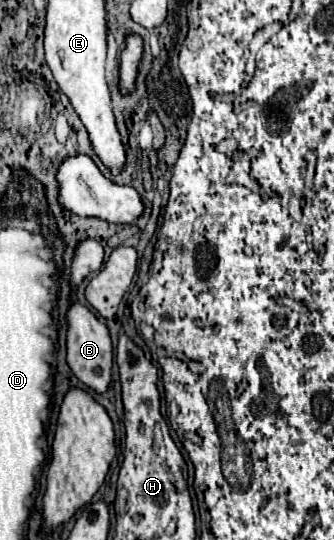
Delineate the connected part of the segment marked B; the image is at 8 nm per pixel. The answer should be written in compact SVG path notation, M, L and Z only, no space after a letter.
M75 300L67 312L67 320L69 320L69 330L67 330L69 368L85 386L95 390L97 394L107 392L107 388L111 386L111 368L113 368L113 346L111 346L107 326L103 322L99 322L95 318L95 314L89 312L89 308L81 306Z

